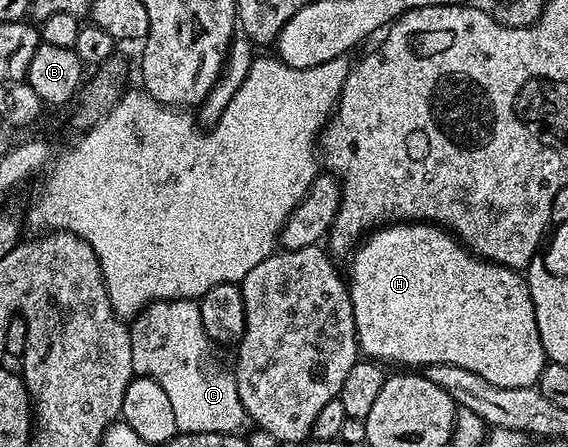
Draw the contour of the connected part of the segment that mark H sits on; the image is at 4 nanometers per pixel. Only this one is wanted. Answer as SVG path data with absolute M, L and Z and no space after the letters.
M425 221L386 223L375 228L353 250L349 261L348 288L358 348L367 358L379 363L391 361L398 365L394 367L452 363L452 367L476 371L496 387L537 386L548 358L544 343L540 343L530 288L519 270L475 257L453 233Z

